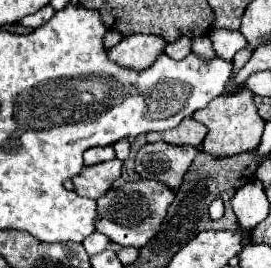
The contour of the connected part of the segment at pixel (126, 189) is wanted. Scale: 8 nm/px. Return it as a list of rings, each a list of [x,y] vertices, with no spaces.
[[[139,179],[133,183],[111,187],[103,197],[97,199],[99,221],[95,221],[95,231],[107,235],[109,241],[121,247],[139,249],[159,231],[173,197],[175,193],[165,183],[153,181],[153,179]]]

